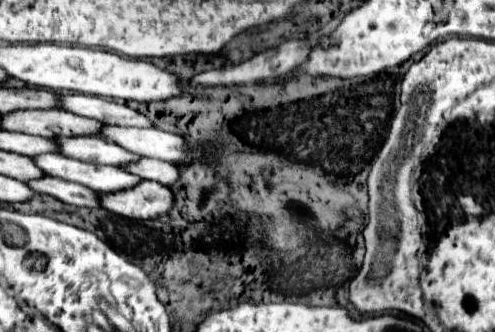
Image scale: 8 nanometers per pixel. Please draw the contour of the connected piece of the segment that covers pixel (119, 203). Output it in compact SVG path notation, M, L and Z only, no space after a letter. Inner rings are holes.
M143 180L135 190L123 190L119 194L103 194L103 208L133 220L155 220L167 216L173 208L175 194L171 188Z

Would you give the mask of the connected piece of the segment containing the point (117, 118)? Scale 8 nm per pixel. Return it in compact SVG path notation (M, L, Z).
M67 94L63 96L63 110L79 116L95 118L95 120L101 120L103 124L113 124L113 126L137 126L137 128L155 126L145 114L129 108L127 104L105 100L99 96Z

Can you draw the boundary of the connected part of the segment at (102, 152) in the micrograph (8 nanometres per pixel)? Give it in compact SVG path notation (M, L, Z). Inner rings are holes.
M75 136L75 138L55 138L59 142L61 154L81 160L81 162L91 162L91 164L109 164L109 166L127 166L131 162L137 162L141 156L133 154L121 146L115 146L111 140L103 140L99 136Z

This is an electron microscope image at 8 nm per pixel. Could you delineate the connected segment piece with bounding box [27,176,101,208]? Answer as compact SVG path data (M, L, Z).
M41 178L39 182L27 182L35 192L49 194L65 204L79 208L101 208L101 194L75 182L67 182L61 178Z

